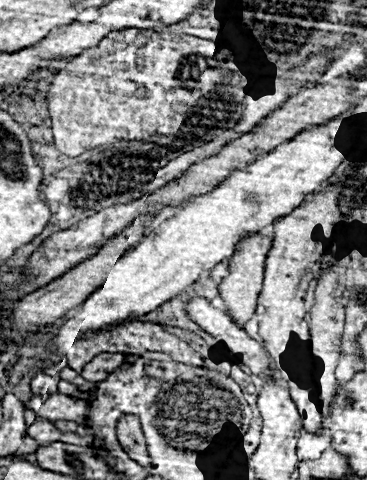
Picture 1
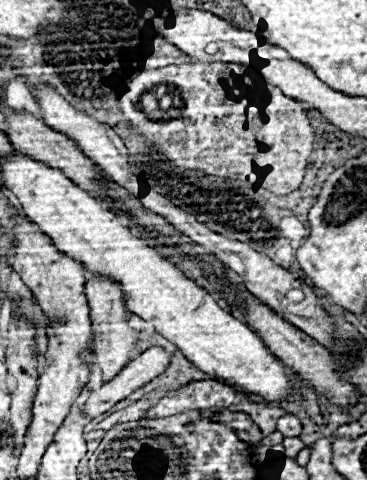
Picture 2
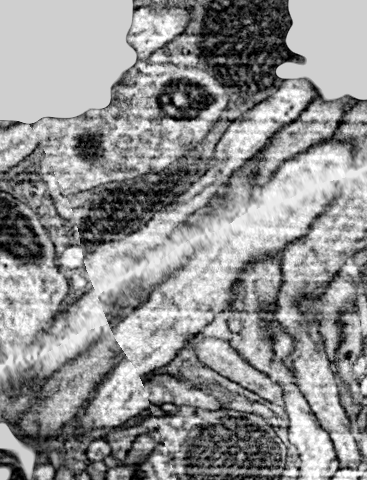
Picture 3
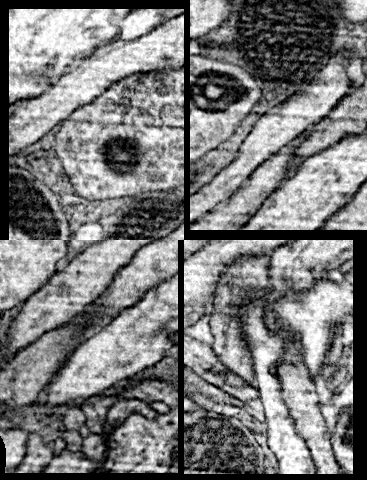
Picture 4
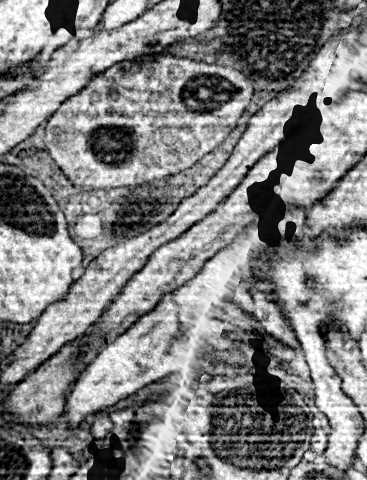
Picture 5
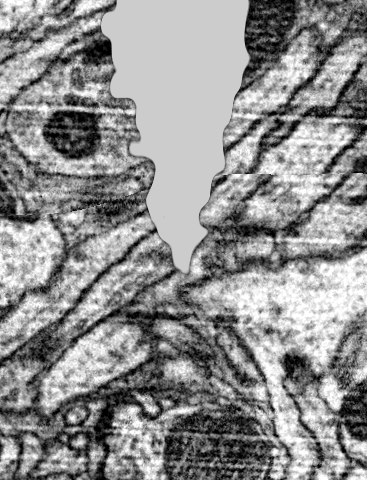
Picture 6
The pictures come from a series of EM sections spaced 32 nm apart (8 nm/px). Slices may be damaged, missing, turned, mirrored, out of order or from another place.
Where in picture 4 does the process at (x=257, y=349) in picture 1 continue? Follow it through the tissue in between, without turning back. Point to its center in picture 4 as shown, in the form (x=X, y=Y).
(x=199, y=356)

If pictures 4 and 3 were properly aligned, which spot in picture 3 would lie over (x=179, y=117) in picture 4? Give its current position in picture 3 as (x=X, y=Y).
(x=146, y=107)

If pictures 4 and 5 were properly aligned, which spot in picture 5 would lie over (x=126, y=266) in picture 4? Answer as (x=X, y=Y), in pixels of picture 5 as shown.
(x=141, y=271)

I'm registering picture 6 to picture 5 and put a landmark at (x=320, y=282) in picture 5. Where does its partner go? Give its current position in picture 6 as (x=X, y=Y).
(x=285, y=313)

